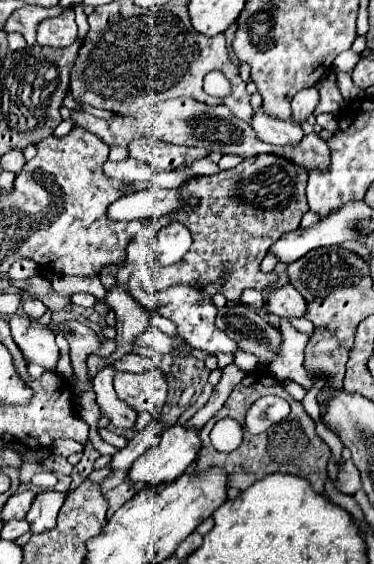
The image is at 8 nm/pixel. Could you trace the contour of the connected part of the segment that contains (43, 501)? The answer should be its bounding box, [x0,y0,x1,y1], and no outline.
[27,491,67,533]

